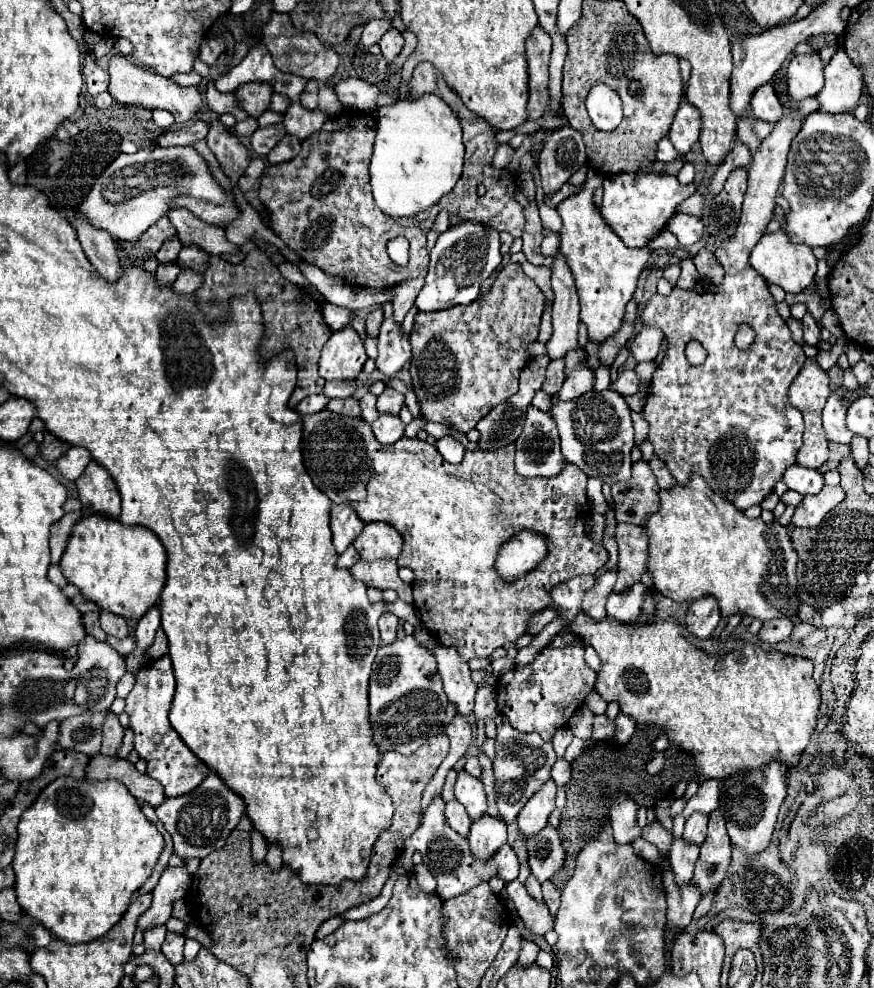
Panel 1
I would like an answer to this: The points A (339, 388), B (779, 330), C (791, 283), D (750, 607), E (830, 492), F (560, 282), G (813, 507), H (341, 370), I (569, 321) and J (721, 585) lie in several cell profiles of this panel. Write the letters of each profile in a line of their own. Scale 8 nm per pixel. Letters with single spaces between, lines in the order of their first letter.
A
B
C
D J
E G
F I
H

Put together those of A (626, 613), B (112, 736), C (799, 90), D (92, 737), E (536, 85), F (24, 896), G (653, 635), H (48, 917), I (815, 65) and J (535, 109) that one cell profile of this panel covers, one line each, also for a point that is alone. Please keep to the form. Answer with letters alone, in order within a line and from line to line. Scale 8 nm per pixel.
A
B
C I
D
E J
F H
G

